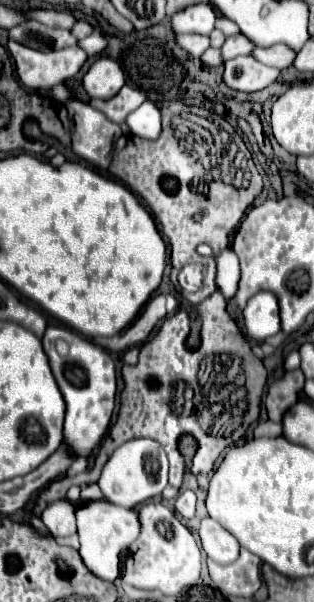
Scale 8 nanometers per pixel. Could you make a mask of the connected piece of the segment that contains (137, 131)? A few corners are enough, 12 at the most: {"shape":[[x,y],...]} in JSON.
{"shape":[[151,100],[129,114],[133,136],[157,138],[161,114]]}

